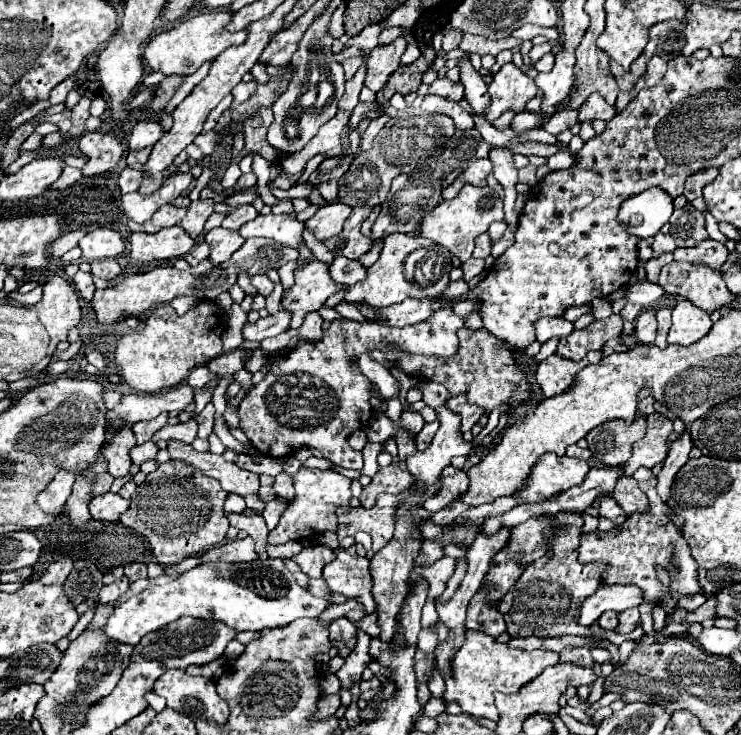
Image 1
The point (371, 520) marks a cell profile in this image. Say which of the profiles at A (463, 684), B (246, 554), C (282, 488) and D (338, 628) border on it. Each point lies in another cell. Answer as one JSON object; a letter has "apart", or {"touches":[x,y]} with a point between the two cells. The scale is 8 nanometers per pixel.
{"A":"apart","B":"apart","C":"apart","D":"apart"}

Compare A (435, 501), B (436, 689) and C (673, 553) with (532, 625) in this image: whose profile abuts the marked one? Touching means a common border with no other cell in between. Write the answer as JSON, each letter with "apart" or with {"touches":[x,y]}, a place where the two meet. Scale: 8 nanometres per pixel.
{"A":"apart","B":"apart","C":{"touches":[590,562]}}

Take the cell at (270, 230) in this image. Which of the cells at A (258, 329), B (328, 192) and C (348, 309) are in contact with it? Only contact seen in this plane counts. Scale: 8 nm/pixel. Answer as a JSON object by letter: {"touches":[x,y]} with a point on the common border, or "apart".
{"A":"apart","B":"apart","C":"apart"}

